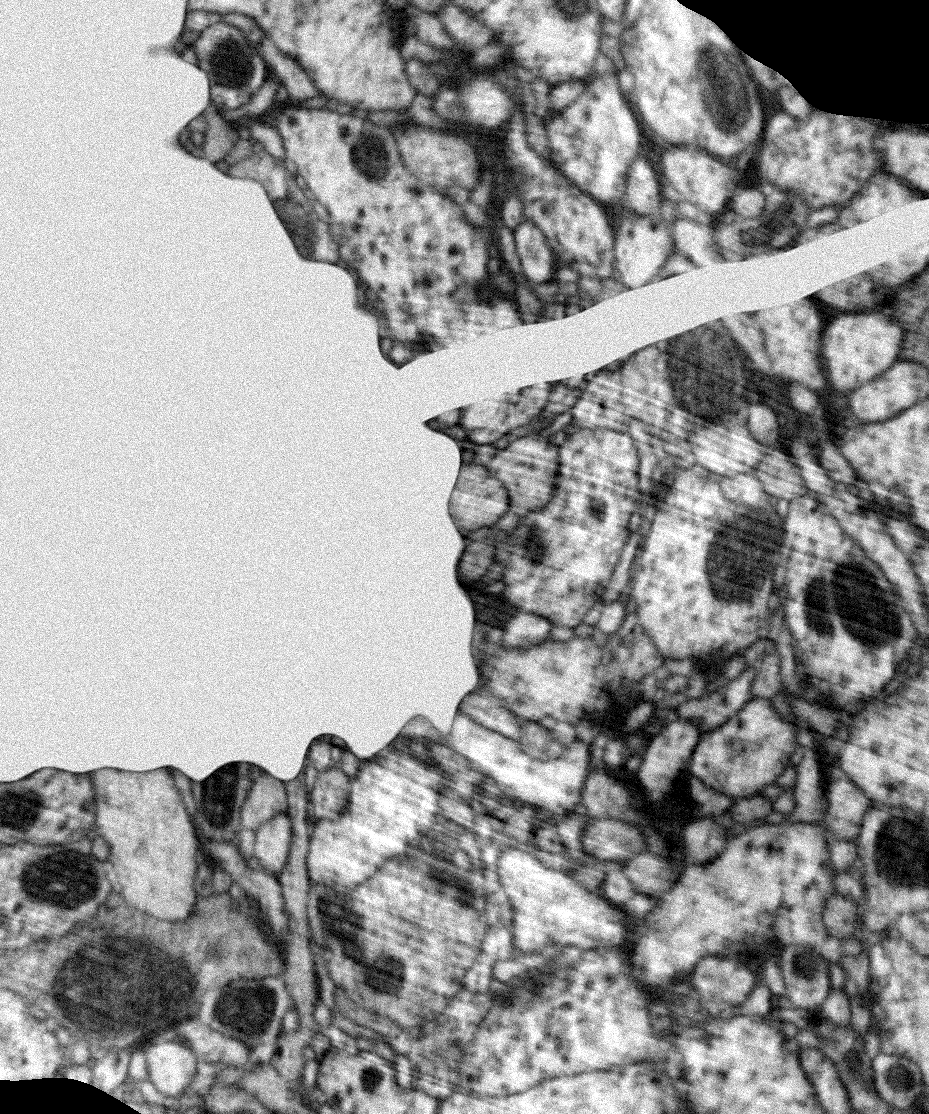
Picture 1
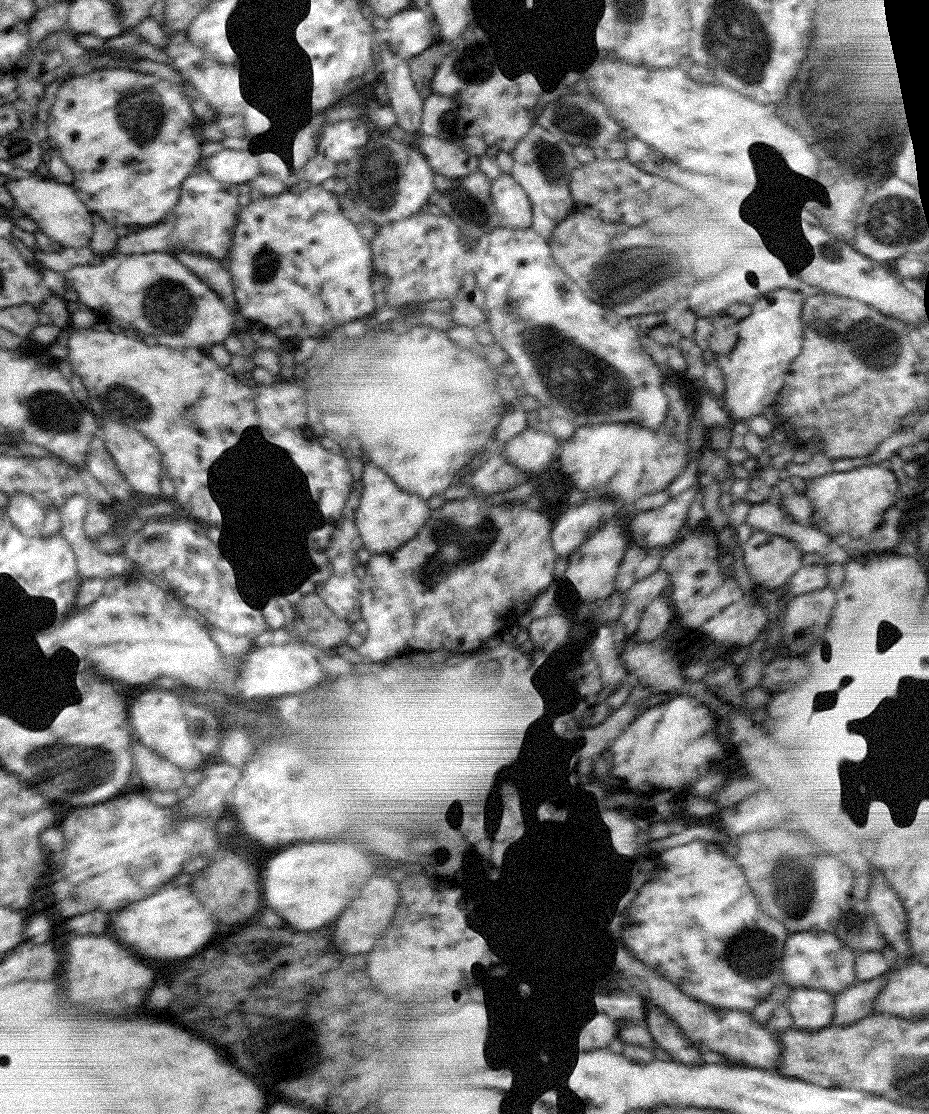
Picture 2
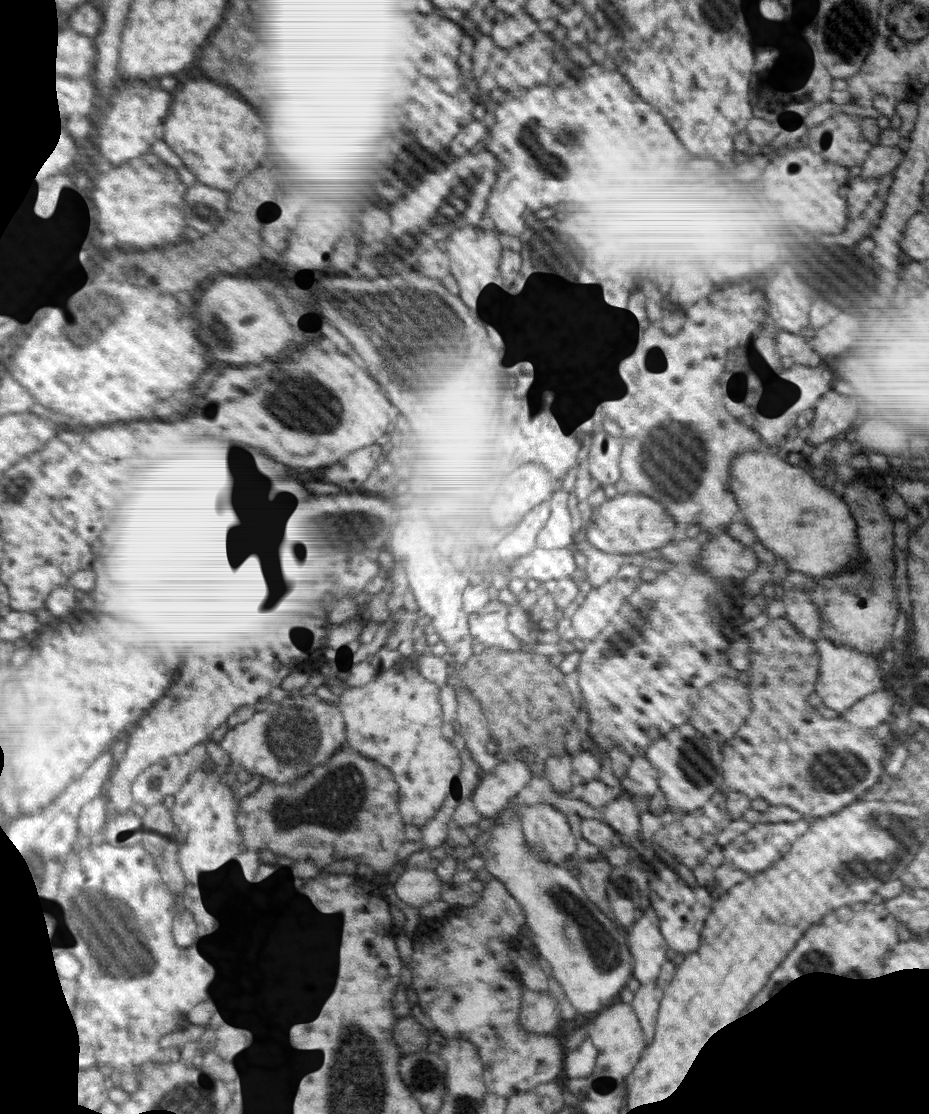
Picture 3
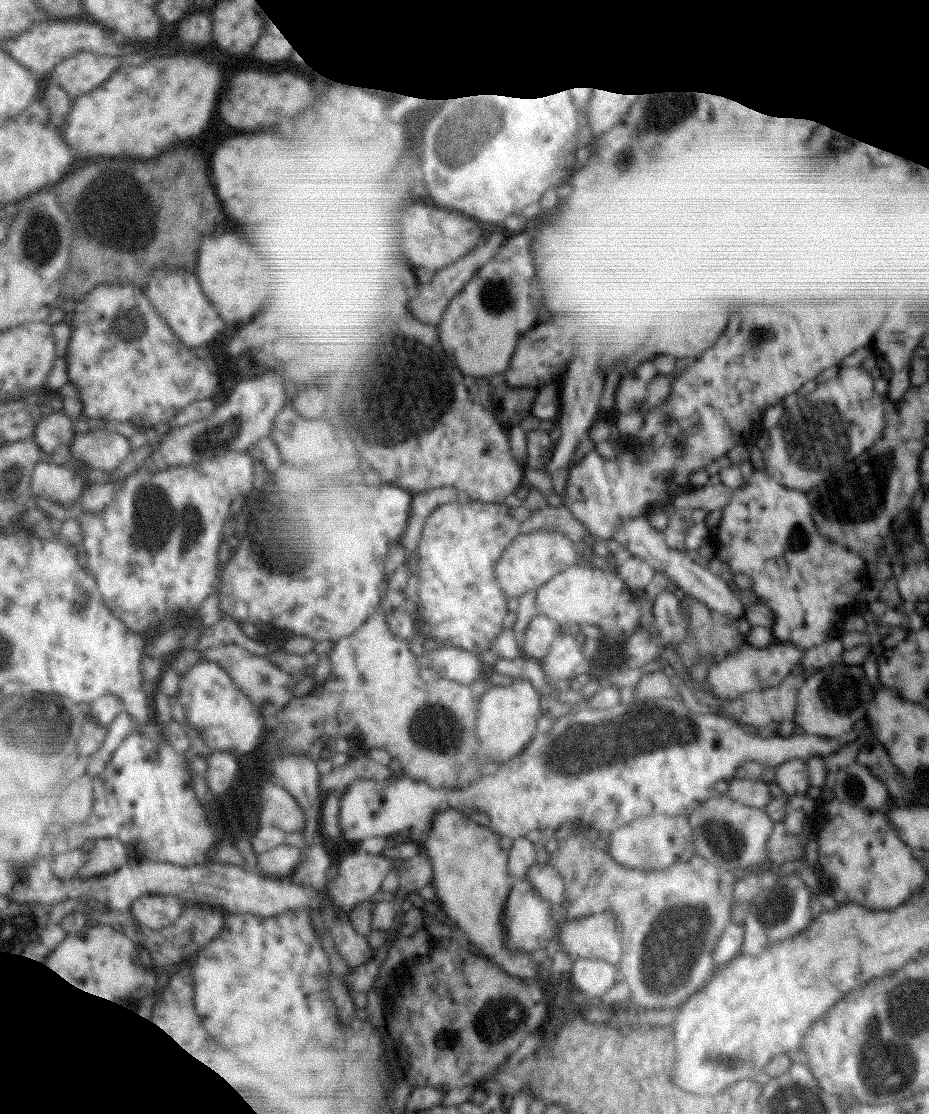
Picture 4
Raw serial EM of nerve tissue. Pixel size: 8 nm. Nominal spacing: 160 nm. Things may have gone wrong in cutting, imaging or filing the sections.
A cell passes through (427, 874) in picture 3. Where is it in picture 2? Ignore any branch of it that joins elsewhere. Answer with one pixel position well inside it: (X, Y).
(237, 166)

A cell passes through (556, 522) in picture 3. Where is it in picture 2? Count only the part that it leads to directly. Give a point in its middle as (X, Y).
(493, 476)

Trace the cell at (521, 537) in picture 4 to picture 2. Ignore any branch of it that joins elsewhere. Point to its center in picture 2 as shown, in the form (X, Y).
(386, 518)

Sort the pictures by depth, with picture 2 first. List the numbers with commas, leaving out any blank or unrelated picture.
2, 1, 4, 3

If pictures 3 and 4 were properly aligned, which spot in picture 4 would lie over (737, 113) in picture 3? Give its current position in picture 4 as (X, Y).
(78, 689)

